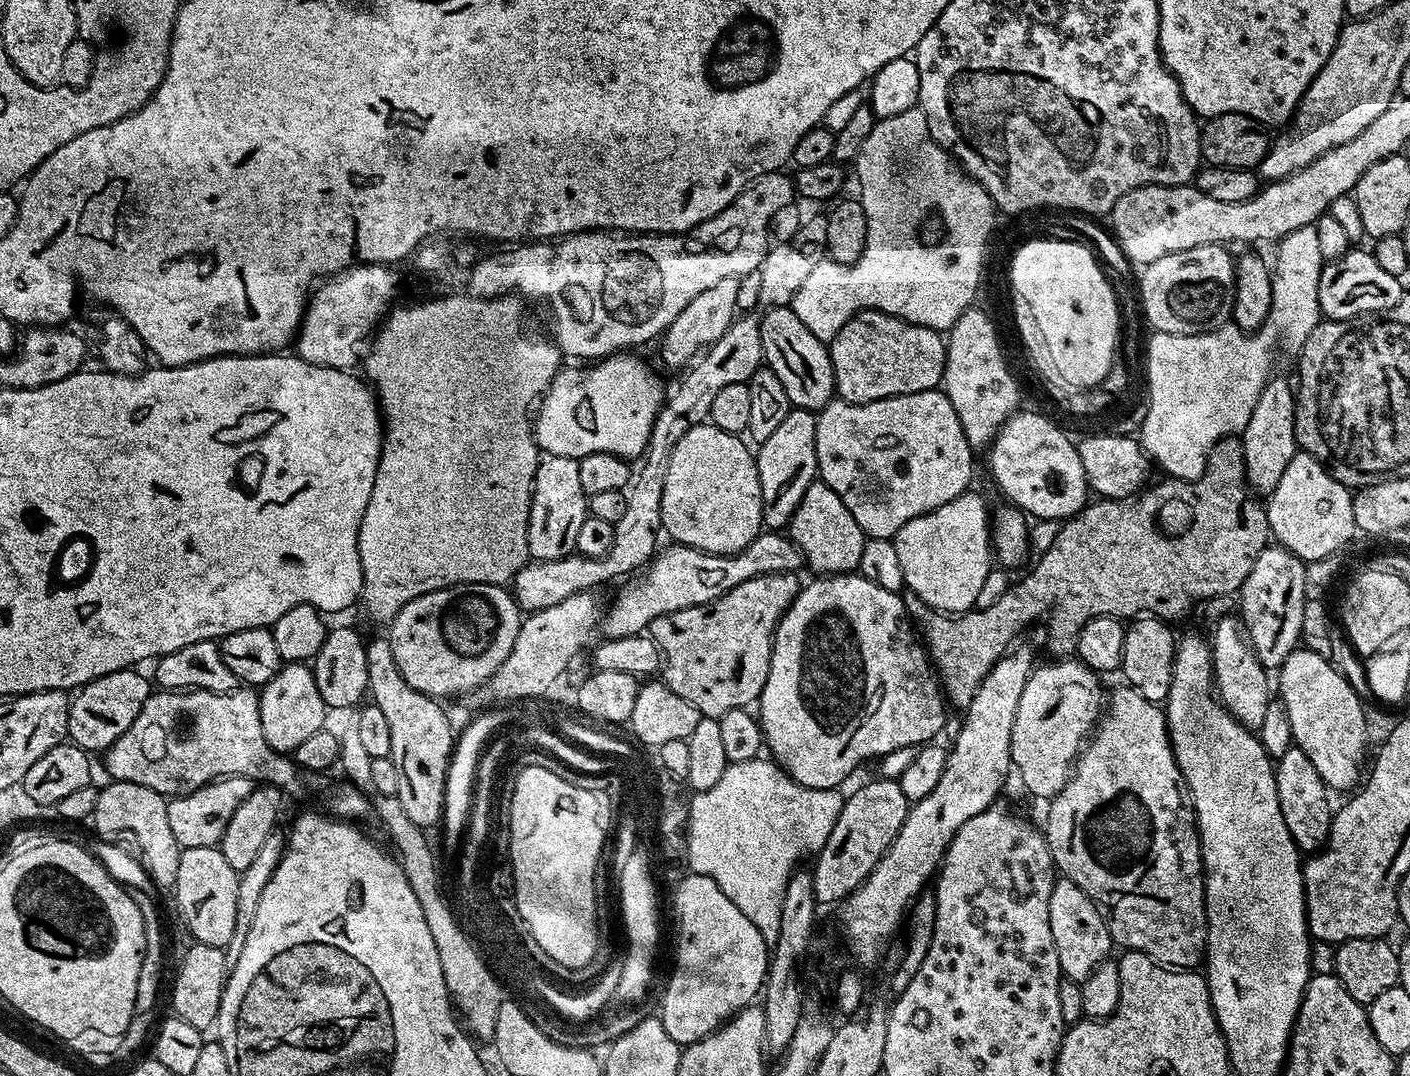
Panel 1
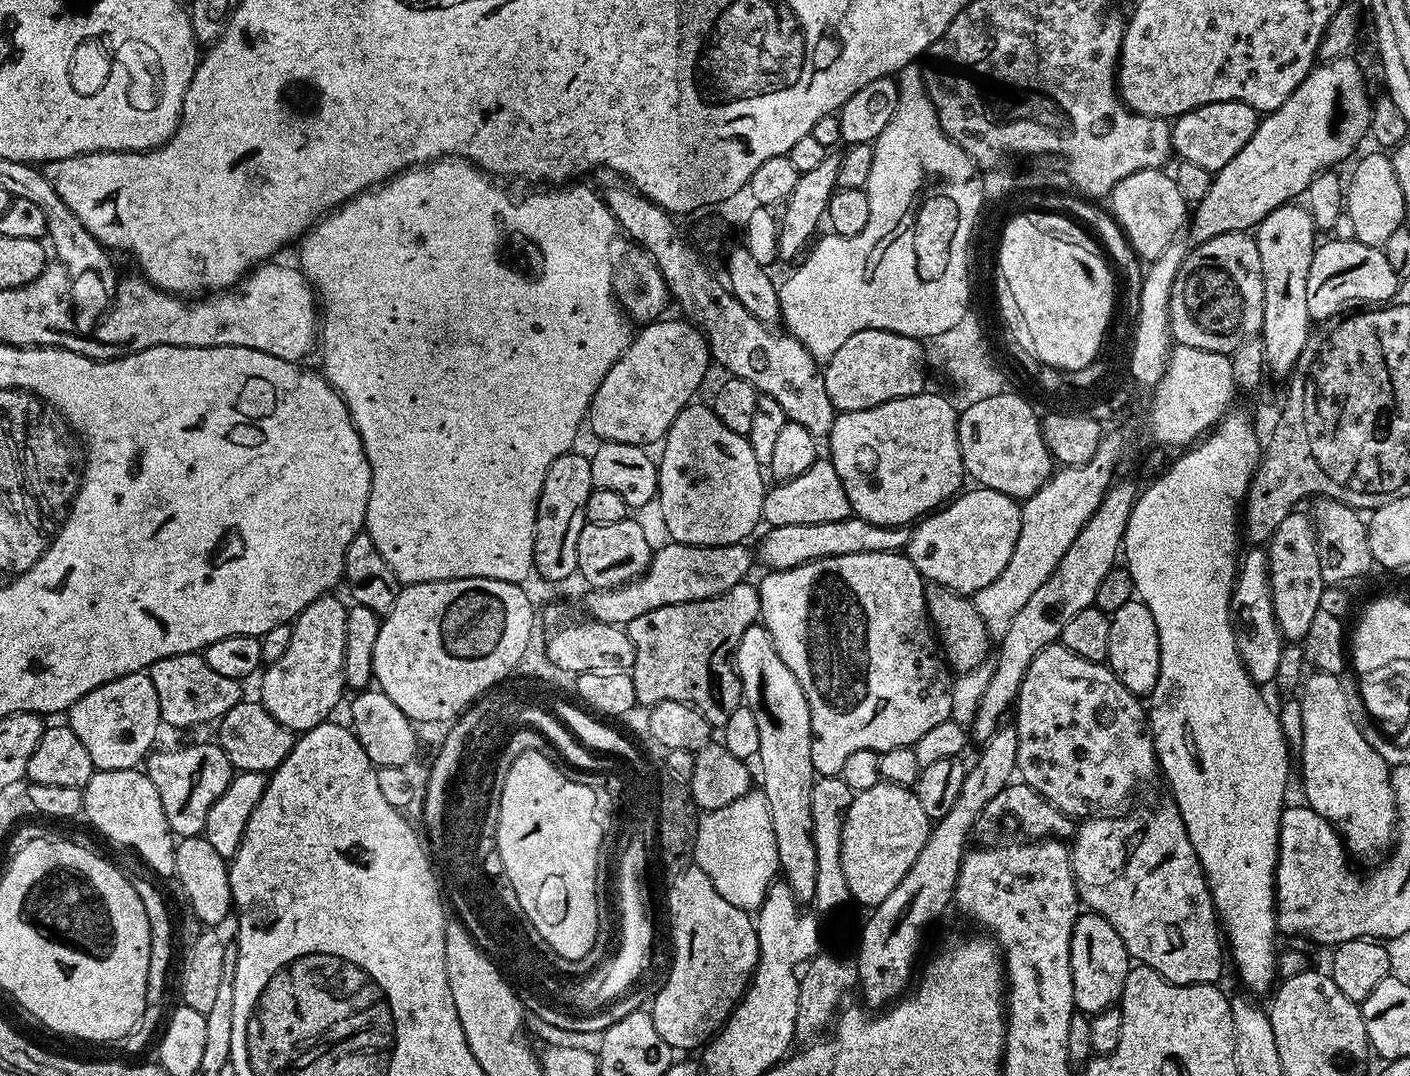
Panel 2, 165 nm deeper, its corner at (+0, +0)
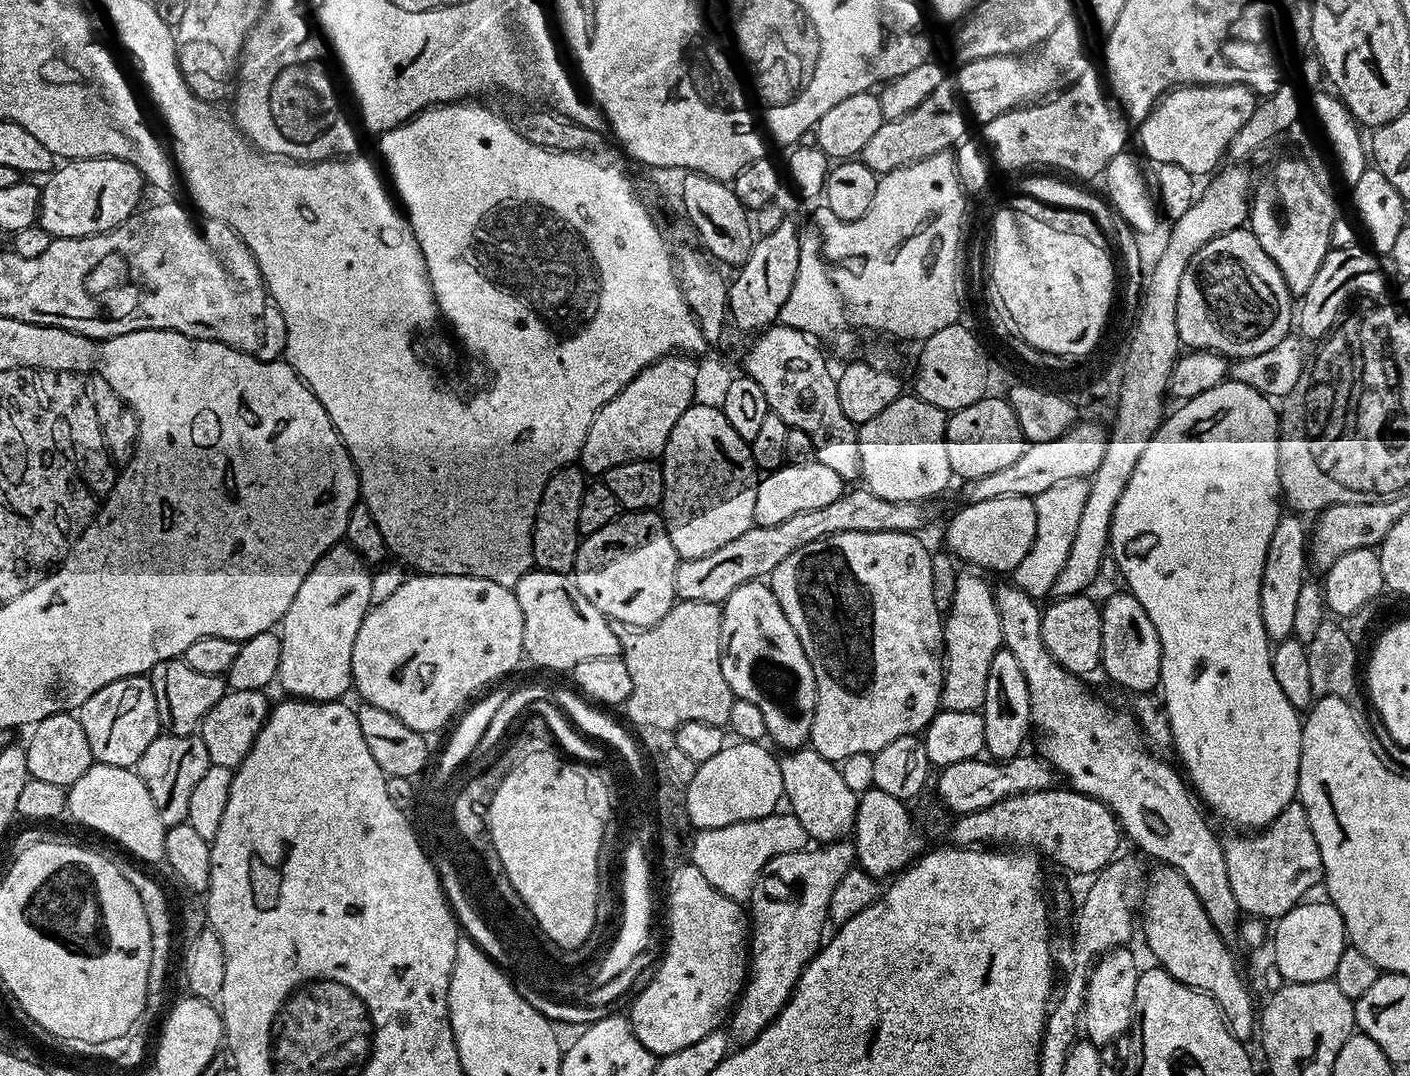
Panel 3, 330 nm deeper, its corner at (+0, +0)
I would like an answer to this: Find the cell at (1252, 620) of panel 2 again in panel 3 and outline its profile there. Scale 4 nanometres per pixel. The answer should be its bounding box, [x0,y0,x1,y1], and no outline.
[1258,515,1309,642]

